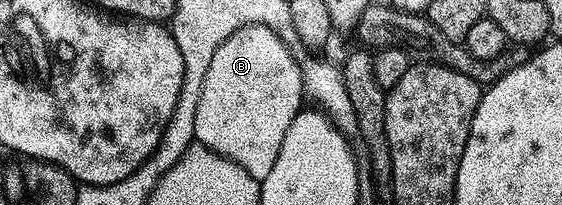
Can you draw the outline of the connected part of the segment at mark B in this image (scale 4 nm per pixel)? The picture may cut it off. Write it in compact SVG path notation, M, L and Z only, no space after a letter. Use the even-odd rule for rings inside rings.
M246 25L233 31L233 35L213 51L213 60L209 62L209 71L205 71L201 87L201 103L197 103L195 140L217 155L237 163L237 167L261 183L265 175L269 175L273 163L277 163L285 131L289 131L289 123L293 123L304 101L301 71L289 47L269 27Z

